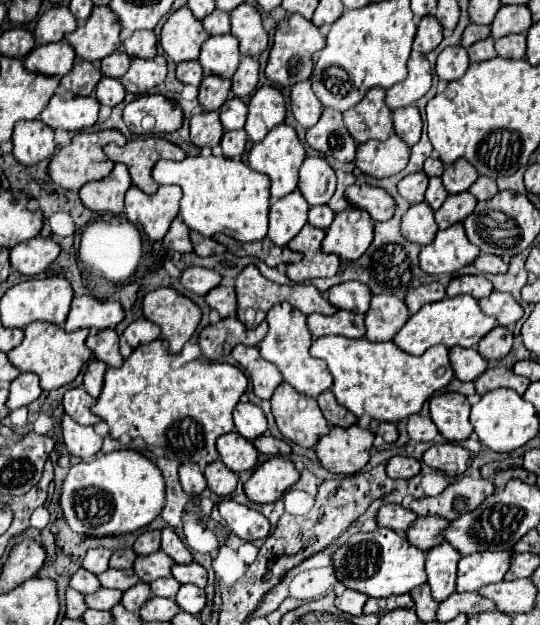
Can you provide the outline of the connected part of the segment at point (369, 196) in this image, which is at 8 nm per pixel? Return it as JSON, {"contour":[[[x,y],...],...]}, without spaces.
{"contour":[[[353,183],[345,189],[345,197],[353,207],[367,211],[373,221],[387,221],[393,217],[395,201],[385,189]]]}

